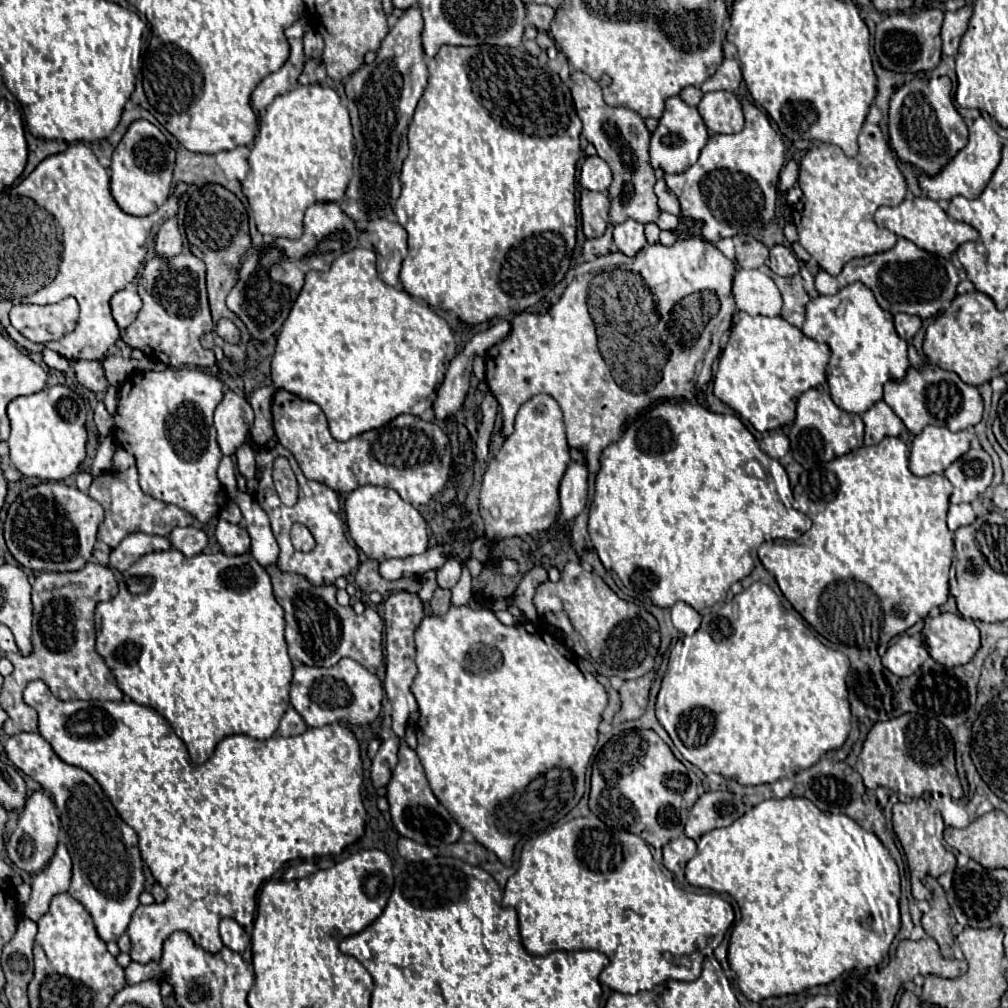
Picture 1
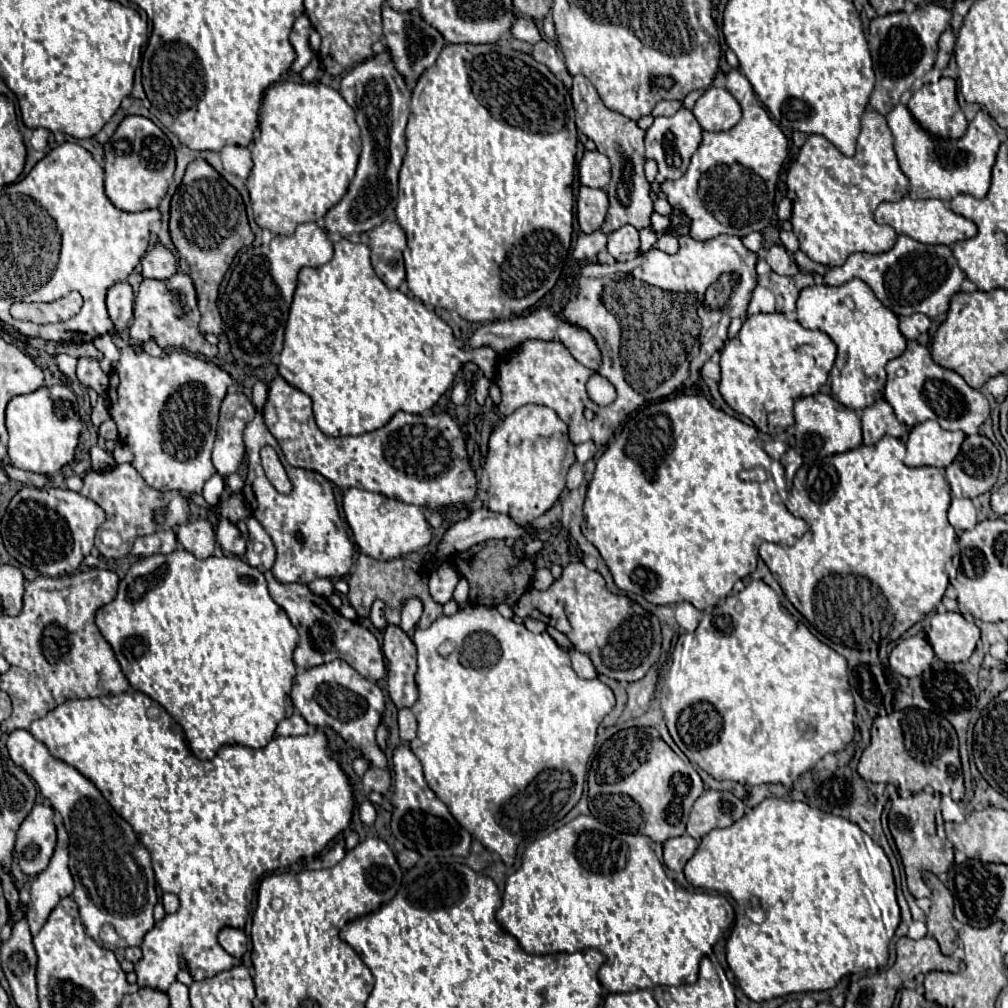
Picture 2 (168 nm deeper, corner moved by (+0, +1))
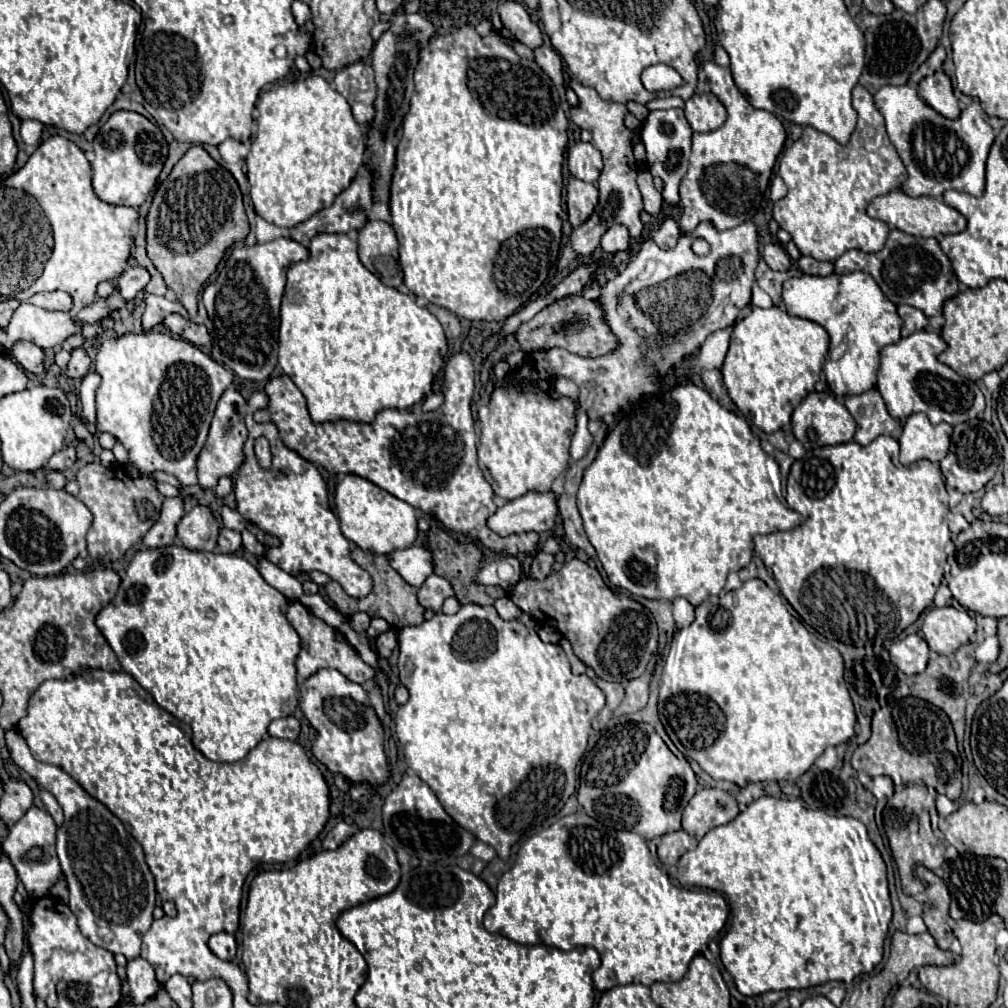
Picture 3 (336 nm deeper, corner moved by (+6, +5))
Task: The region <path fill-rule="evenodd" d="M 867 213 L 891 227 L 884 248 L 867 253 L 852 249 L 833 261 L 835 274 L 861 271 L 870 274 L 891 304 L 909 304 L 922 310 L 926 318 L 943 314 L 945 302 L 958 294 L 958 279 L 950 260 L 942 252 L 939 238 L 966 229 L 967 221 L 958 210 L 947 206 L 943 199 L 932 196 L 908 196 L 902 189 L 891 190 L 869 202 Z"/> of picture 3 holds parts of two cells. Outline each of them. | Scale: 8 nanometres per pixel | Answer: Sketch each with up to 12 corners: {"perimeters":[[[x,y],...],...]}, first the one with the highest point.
{"perimeters":[[[891,190],[867,213],[891,229],[941,238],[967,221],[943,199]],[[891,229],[835,274],[870,274],[891,304],[943,314],[958,279],[937,238]]]}

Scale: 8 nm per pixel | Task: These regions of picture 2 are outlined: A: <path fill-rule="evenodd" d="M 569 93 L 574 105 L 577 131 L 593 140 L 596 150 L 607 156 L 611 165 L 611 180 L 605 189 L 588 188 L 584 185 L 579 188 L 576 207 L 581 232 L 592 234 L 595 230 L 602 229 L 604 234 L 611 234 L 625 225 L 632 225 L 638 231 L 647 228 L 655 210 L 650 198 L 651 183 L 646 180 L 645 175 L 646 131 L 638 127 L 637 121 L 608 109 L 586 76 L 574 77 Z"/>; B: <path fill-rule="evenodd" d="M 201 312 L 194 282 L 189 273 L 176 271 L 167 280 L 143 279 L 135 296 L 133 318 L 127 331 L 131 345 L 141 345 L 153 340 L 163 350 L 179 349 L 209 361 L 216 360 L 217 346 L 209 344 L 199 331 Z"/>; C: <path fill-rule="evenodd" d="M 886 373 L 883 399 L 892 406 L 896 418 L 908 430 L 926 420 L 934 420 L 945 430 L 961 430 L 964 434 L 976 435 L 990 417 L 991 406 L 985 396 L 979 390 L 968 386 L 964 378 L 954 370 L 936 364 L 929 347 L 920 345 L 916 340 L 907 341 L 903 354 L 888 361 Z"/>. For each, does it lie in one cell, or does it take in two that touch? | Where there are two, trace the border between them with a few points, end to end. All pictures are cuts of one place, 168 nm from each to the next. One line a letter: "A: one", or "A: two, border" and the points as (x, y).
A: two, border (605, 189), (608, 206), (601, 228)
B: one
C: one

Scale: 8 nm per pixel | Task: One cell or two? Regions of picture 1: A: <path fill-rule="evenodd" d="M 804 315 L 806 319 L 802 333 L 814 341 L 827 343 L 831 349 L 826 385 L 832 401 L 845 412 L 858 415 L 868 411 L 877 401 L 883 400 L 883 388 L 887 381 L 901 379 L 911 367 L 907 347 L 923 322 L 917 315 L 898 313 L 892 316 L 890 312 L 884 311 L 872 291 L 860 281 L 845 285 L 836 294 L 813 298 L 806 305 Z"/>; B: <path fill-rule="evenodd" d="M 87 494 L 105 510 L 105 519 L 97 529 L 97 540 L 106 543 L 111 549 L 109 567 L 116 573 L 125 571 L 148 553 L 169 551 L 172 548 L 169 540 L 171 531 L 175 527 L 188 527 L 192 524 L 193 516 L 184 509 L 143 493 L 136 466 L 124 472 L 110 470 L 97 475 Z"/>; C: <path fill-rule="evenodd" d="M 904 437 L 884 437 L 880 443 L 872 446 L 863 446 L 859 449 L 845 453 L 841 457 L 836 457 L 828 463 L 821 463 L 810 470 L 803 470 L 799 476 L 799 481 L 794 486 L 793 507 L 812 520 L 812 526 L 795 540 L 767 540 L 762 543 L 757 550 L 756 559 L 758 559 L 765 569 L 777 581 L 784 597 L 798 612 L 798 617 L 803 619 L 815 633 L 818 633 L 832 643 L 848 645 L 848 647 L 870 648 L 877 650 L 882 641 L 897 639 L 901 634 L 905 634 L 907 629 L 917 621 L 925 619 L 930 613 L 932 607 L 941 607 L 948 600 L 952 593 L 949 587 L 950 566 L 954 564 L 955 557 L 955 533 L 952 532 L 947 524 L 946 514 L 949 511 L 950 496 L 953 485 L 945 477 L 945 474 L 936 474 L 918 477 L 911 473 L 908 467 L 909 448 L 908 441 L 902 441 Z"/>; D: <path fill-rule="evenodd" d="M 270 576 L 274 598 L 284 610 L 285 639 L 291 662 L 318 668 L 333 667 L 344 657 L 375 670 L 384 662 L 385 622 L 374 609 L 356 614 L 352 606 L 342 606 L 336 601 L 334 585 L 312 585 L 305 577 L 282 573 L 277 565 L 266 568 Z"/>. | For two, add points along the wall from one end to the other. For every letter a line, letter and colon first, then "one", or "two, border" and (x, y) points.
A: two, border (894, 316), (893, 322), (897, 334), (909, 343)
B: two, border (168, 538), (159, 534), (149, 534), (141, 531), (131, 532), (111, 549)
C: one
D: one

